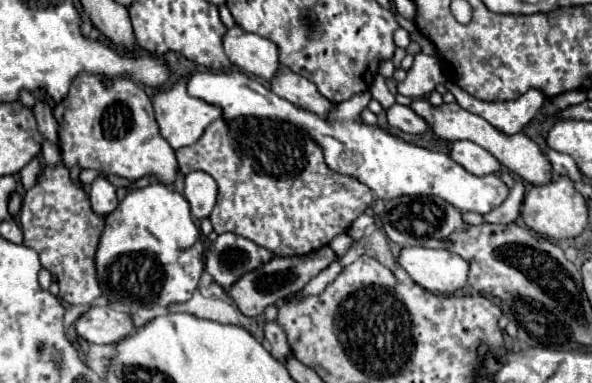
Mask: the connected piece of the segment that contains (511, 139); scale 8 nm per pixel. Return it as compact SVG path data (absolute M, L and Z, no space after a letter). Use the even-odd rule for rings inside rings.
M414 98L410 102L410 108L428 122L430 132L446 142L456 142L456 140L470 140L476 142L478 146L482 146L484 150L488 150L504 168L508 168L512 174L520 176L524 182L532 184L532 186L546 186L550 184L556 174L552 170L552 164L546 158L546 152L532 140L528 138L524 132L518 134L504 134L498 128L494 128L490 122L486 122L482 116L476 116L464 108L460 108L460 104L452 102L452 104L440 104L440 106L432 106L426 98Z

